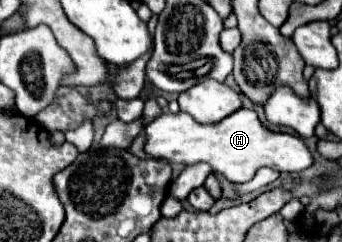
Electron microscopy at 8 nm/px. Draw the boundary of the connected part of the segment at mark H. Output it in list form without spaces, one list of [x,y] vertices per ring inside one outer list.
[[[239,108],[215,124],[199,124],[185,112],[163,112],[145,126],[145,152],[169,164],[193,166],[205,162],[215,174],[223,174],[229,182],[247,182],[261,166],[269,166],[277,172],[301,172],[313,162],[311,152],[299,136],[263,128],[257,114],[247,108]]]

